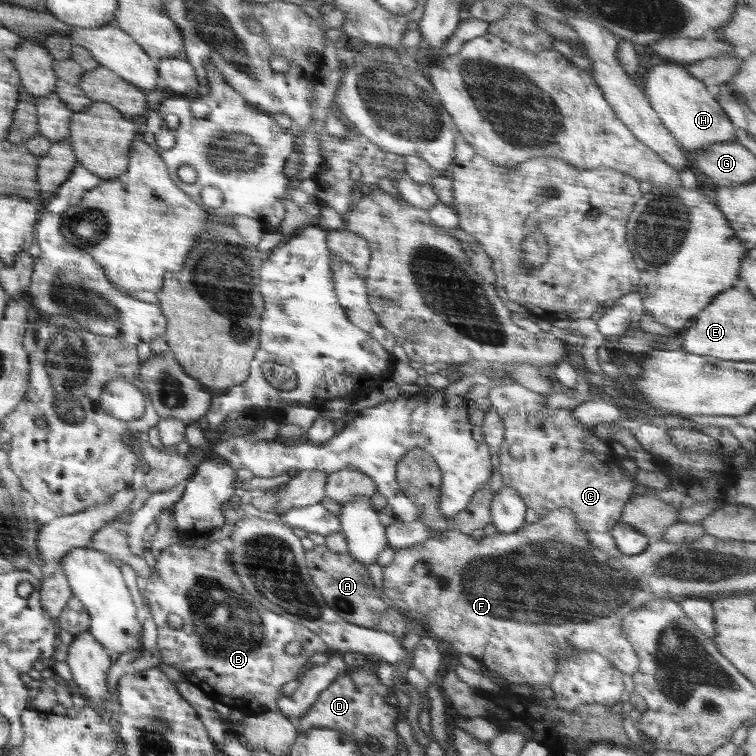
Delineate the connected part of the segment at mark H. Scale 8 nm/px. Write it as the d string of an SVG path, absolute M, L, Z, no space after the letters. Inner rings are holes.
M657 64L648 68L645 94L662 124L686 151L700 152L716 142L737 141L736 130L722 105L708 93L706 85L685 70L684 64Z

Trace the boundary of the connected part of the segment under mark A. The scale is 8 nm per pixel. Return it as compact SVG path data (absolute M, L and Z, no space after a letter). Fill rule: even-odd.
M325 545L305 551L305 561L313 583L318 587L325 603L344 620L371 629L390 633L403 640L408 622L399 612L386 605L374 590L368 569L356 562L350 554L332 552Z

